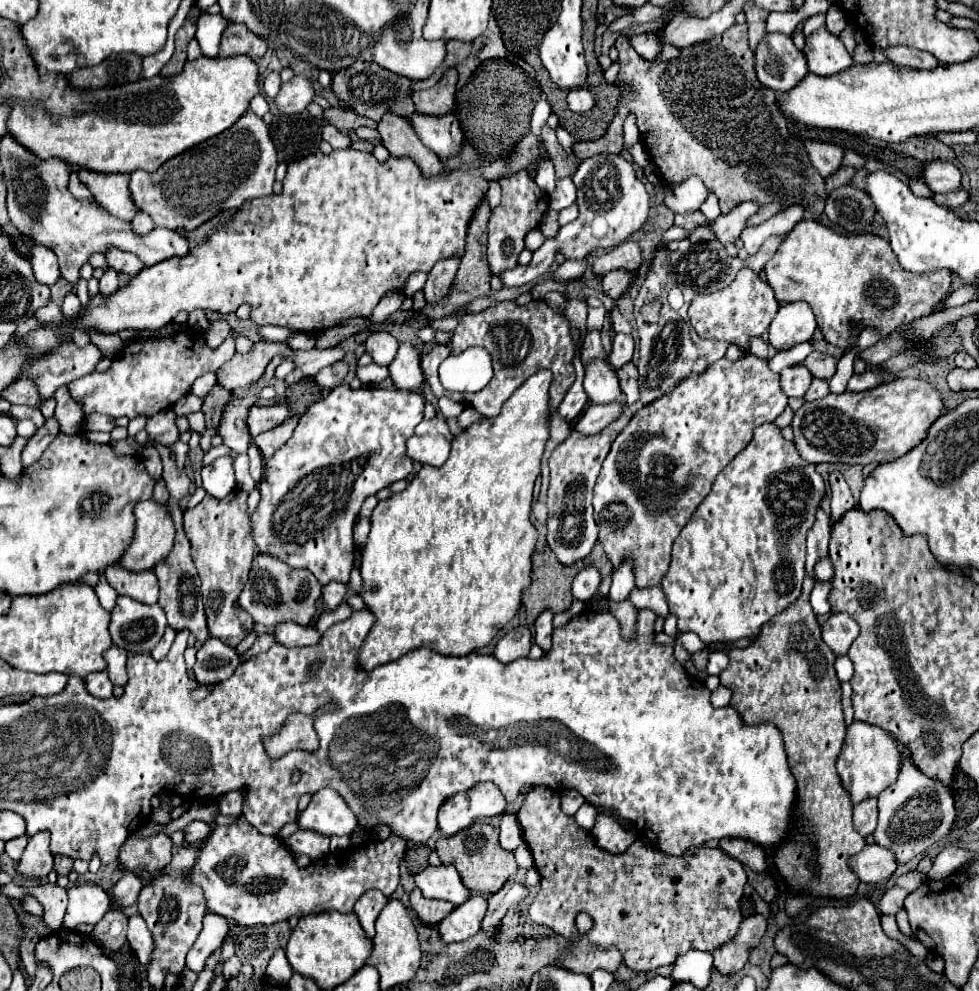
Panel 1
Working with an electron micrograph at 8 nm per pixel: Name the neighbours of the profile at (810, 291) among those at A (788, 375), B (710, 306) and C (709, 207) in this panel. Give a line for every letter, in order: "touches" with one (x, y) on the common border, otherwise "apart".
A: apart
B: touches (771, 288)
C: apart

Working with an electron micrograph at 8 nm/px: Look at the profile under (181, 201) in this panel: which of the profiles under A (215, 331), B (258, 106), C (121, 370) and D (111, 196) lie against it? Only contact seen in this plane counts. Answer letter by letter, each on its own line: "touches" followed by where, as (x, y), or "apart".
A: apart
B: touches (254, 113)
C: apart
D: touches (130, 194)

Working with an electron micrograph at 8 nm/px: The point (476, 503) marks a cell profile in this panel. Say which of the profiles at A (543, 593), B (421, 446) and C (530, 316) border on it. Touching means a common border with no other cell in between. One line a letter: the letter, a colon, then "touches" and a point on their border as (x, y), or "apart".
A: touches (523, 588)
B: touches (444, 461)
C: touches (520, 385)

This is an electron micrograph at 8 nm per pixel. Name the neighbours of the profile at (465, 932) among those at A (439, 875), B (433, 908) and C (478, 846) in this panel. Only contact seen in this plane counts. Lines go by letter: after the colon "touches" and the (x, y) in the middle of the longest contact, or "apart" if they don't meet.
A: touches (464, 901)
B: touches (445, 916)
C: touches (479, 892)

